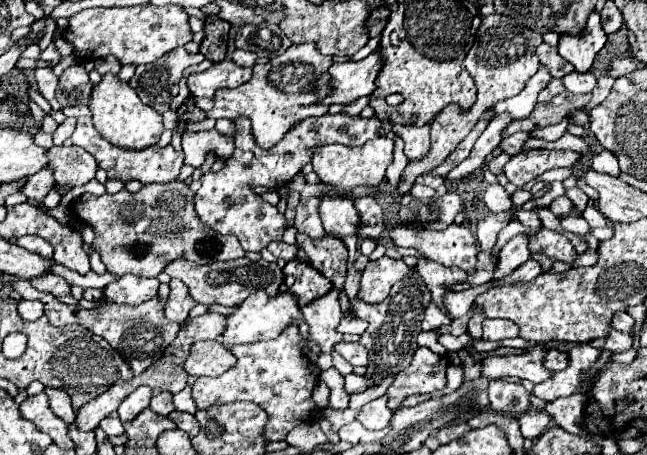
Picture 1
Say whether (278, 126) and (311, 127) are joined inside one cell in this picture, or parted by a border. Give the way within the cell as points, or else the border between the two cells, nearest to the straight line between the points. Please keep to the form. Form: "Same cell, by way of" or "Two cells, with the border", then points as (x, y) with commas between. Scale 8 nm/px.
Two cells, with the border (240, 116), (249, 118), (251, 131), (256, 142), (260, 145), (260, 148), (268, 149), (276, 146), (302, 120), (309, 117), (320, 117), (328, 113)

